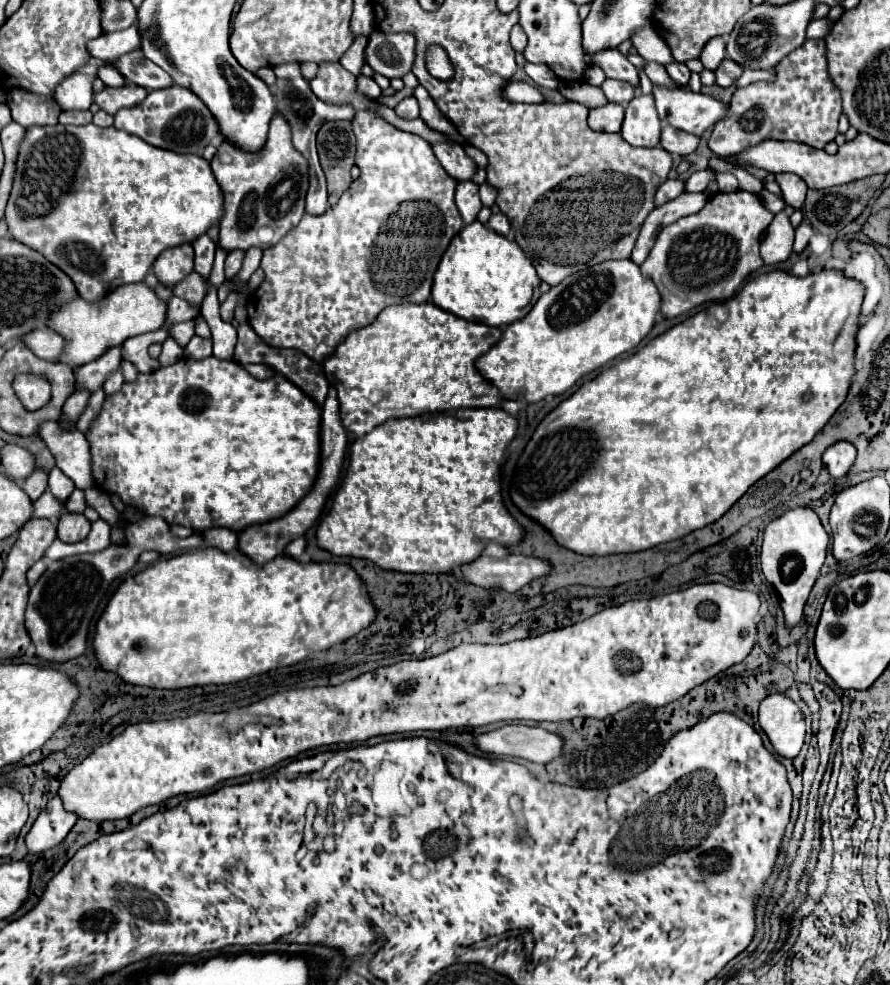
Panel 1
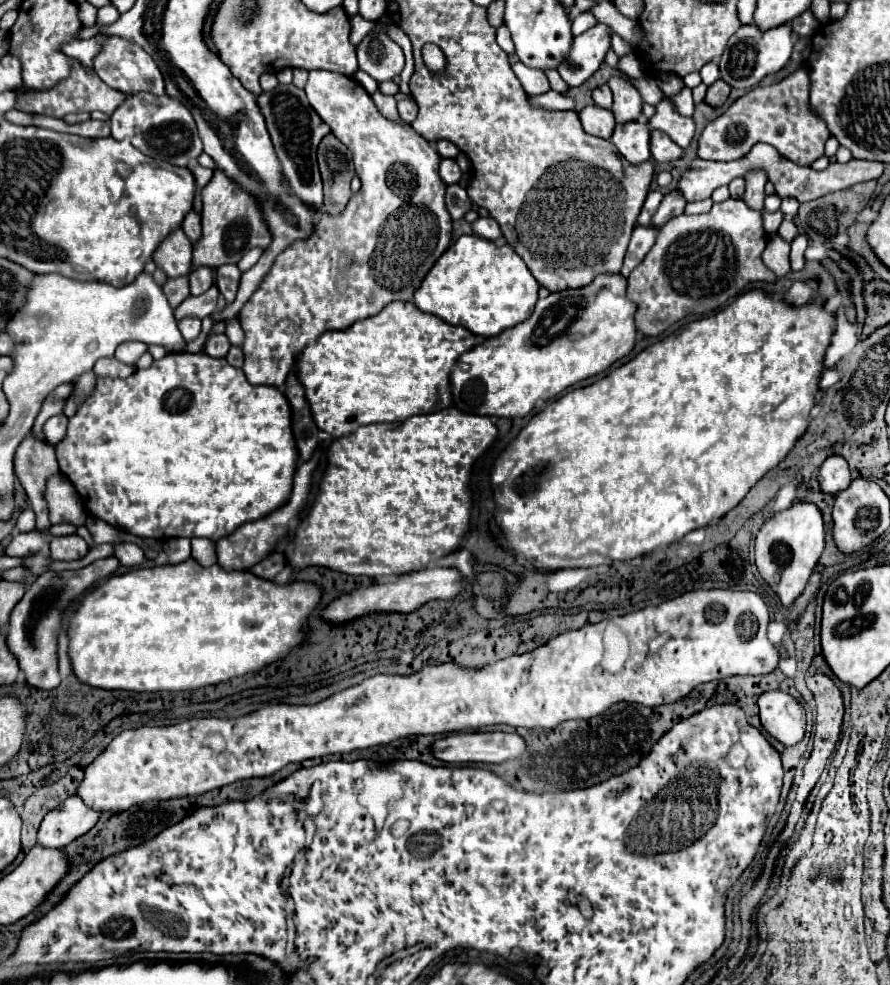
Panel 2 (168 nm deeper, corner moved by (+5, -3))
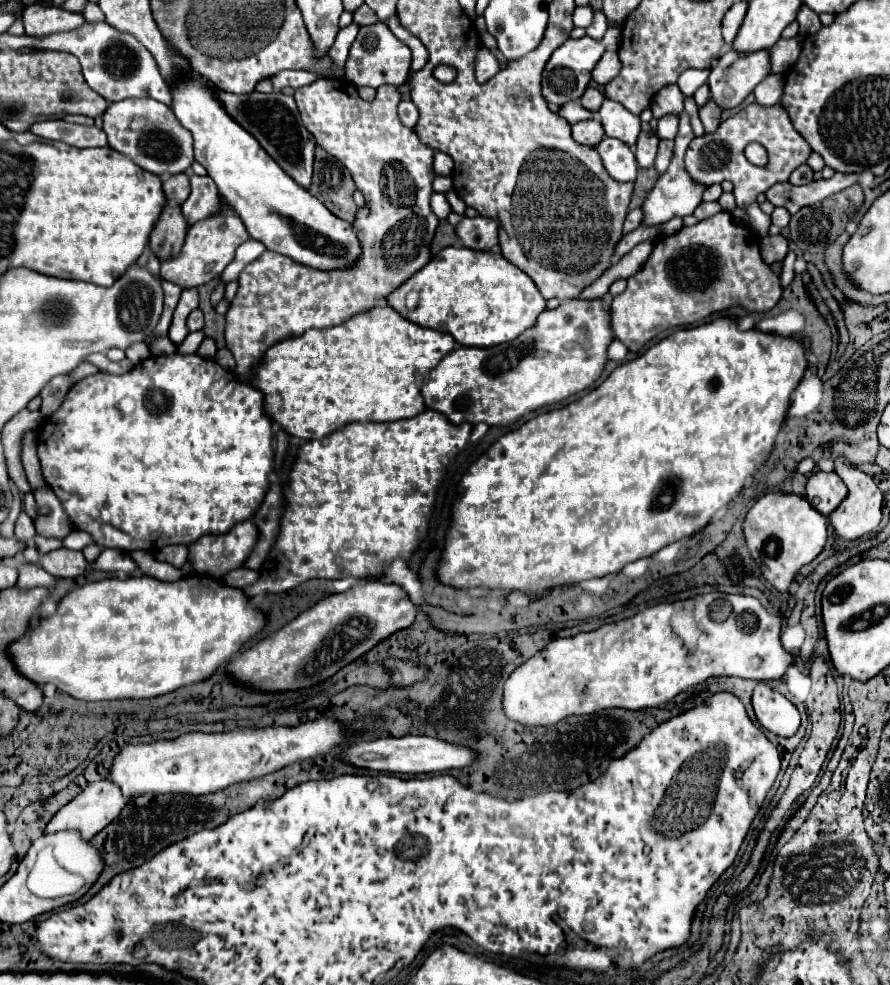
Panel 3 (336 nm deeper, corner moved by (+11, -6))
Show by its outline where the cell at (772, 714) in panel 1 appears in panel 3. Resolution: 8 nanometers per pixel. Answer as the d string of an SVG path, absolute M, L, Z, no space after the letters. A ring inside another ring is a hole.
M758 684L752 694L752 706L758 722L776 736L790 738L800 728L798 708L780 692L768 688L766 684Z

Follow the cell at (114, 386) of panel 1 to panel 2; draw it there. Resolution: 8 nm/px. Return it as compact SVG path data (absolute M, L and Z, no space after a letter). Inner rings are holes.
M104 357L94 365L94 373L98 377L118 377L118 379L126 379L134 373L134 367L120 363L116 357Z

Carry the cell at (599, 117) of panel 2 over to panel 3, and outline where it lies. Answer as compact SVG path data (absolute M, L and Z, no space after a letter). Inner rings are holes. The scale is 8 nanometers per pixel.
M592 118L592 120L582 120L578 124L572 126L572 136L576 142L586 144L586 146L596 146L602 138L604 138L604 126L600 124L600 120Z

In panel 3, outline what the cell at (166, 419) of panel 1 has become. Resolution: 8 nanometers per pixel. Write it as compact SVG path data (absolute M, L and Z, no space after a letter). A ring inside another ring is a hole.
M170 354L170 356L150 356L130 372L122 376L112 376L98 372L76 382L58 412L54 412L42 426L40 426L40 442L38 442L38 456L42 464L42 474L46 484L56 492L64 510L68 512L72 524L78 530L92 534L98 546L102 548L118 548L124 552L146 550L156 552L170 544L192 544L204 534L224 534L238 522L244 522L256 514L262 506L266 492L268 492L268 476L272 472L272 420L264 412L264 394L248 384L240 382L232 372L224 370L216 360L200 358L198 354Z

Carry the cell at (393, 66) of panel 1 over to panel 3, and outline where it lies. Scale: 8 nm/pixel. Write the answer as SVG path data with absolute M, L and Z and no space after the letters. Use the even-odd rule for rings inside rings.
M376 22L376 24L360 28L360 32L350 48L348 64L344 70L346 70L348 80L356 86L372 86L372 88L380 88L382 84L400 86L408 78L410 62L412 62L410 48L406 44L402 44L384 22Z

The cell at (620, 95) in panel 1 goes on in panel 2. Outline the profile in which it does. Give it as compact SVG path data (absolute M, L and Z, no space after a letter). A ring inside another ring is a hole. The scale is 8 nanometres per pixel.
M608 85L596 87L596 89L592 91L592 99L594 99L594 105L600 105L600 107L604 107L604 109L610 109L610 105L612 105L610 87L608 87Z

